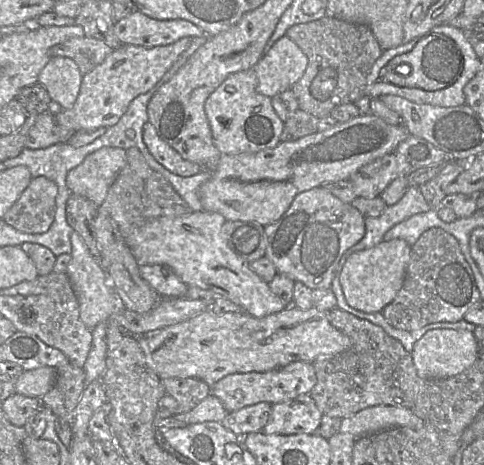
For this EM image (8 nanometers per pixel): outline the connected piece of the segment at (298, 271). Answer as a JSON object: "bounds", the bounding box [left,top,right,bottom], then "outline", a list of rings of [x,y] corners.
{"bounds":[265,187,366,290],"outline":[[[324,187],[299,193],[284,215],[275,223],[265,226],[266,254],[278,273],[306,285],[311,290],[329,289],[339,261],[346,250],[358,243],[366,233],[365,217],[350,203],[343,202]]]}

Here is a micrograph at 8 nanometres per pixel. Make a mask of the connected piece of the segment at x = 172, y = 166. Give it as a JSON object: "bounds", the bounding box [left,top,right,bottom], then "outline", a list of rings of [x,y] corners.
{"bounds":[143,121,203,177],"outline":[[[149,121],[143,127],[143,141],[155,160],[167,170],[182,177],[198,174],[203,168],[184,159],[175,149],[161,139]]]}

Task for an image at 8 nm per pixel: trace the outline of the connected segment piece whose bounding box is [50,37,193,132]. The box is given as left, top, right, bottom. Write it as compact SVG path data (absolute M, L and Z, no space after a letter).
M183 37L172 44L152 48L136 45L119 45L101 64L83 75L79 95L72 108L52 108L52 110L50 110L56 110L55 118L57 124L64 129L73 130L74 132L114 126L126 112L130 102L139 95L148 92L164 76L178 57L189 47L192 38L193 37Z

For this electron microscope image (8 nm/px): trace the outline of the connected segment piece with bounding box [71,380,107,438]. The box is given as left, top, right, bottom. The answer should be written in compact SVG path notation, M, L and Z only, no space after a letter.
M95 380L85 387L75 409L75 417L71 426L73 438L84 438L89 435L89 421L105 403L107 403L107 396L102 380Z

